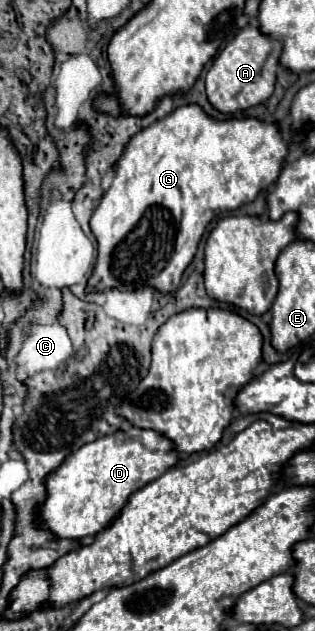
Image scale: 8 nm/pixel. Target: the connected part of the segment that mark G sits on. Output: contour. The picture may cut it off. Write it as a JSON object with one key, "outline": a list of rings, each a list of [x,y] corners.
{"outline":[[[199,105],[177,107],[165,119],[139,131],[125,145],[113,183],[91,215],[89,225],[97,239],[97,263],[85,291],[103,291],[109,287],[121,291],[143,287],[153,287],[159,293],[175,291],[211,219],[251,203],[259,191],[275,183],[287,153],[289,145],[275,123],[257,119],[215,121]]]}

